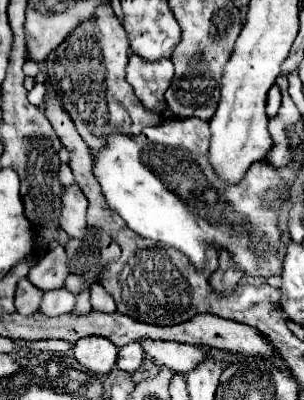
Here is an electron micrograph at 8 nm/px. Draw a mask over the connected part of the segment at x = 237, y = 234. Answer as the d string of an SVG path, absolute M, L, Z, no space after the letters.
M167 118L165 124L149 126L137 136L129 136L121 130L115 130L93 158L93 174L101 184L111 210L115 210L133 232L143 238L151 238L155 242L163 242L181 250L195 264L195 268L203 268L205 248L207 244L215 244L217 248L227 248L247 276L281 276L281 232L277 228L277 218L283 200L275 194L275 188L281 188L277 170L269 164L257 162L249 168L241 184L227 186L217 178L217 174L209 166L207 148L207 122L201 122L199 118Z

